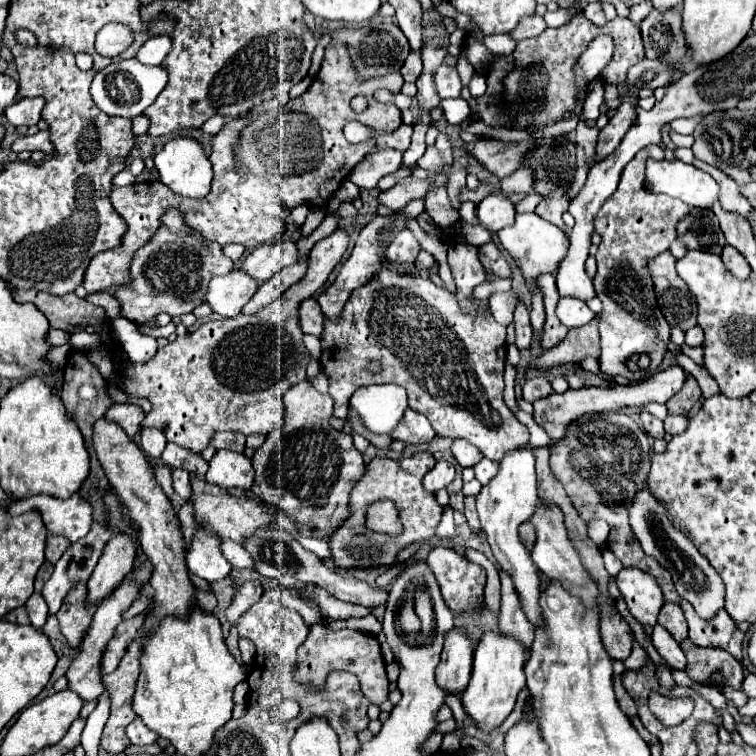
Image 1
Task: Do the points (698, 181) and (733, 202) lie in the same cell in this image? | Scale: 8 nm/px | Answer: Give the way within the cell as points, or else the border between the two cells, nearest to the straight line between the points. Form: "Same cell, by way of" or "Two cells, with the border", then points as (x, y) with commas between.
Two cells, with the border (693, 165), (707, 172), (716, 180), (719, 186), (719, 201)

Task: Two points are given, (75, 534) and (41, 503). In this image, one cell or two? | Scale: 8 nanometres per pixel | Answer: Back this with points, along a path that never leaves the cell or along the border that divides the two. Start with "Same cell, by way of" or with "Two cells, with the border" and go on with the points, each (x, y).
Same cell, by way of (61, 516)

